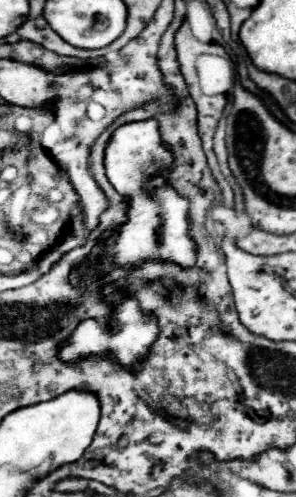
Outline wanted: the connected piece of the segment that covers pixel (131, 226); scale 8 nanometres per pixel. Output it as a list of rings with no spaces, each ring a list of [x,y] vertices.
[[[156,118],[126,122],[114,130],[114,134],[110,136],[104,148],[104,168],[106,168],[106,178],[116,188],[116,192],[128,198],[128,222],[102,232],[90,256],[86,258],[86,266],[78,266],[70,272],[70,278],[68,278],[70,286],[78,288],[82,278],[88,278],[88,282],[100,280],[104,276],[100,272],[100,266],[104,262],[124,268],[126,272],[136,270],[144,262],[152,262],[152,260],[174,262],[182,266],[184,270],[196,264],[198,246],[190,238],[188,198],[178,194],[178,190],[174,190],[172,186],[146,188],[146,182],[162,174],[164,168],[166,168],[166,174],[170,174],[168,164],[170,164],[170,150],[162,146],[160,126]]]

